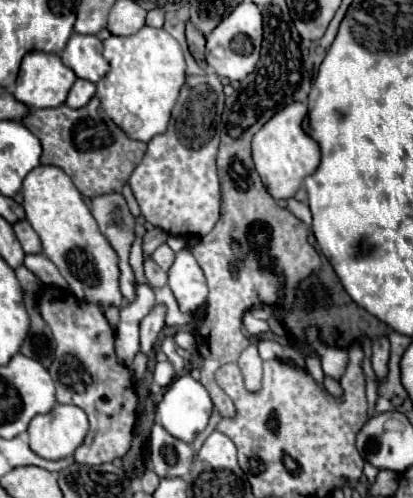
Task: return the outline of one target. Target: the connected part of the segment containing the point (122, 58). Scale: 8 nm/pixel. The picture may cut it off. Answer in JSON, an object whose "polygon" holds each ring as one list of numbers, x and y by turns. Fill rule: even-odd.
{"polygon":[[147,25,131,37,111,35,103,45,103,57,111,65,109,73,97,83,103,111,107,111,129,139,147,143,151,137,165,133,171,109,185,83,183,47,165,29,153,29]]}

